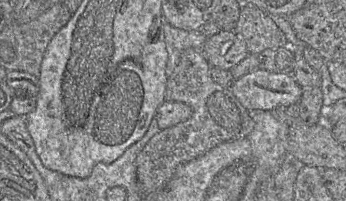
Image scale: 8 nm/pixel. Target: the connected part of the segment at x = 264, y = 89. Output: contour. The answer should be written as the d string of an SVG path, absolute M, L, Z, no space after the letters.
M260 68L234 80L230 89L248 111L295 108L303 90L292 74Z

